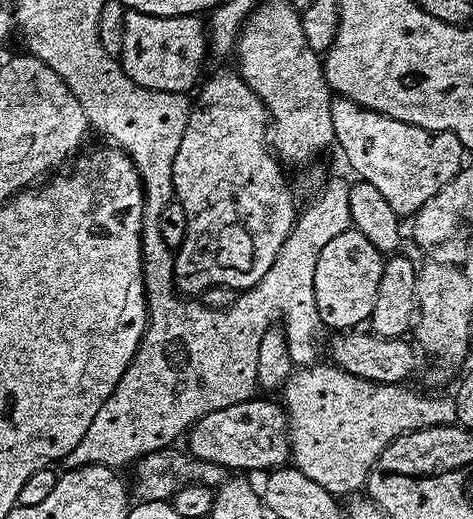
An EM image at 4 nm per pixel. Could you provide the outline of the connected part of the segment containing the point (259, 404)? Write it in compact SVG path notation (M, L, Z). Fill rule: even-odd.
M251 398L206 414L188 429L187 451L206 462L218 463L225 470L271 470L287 465L290 460L288 415L277 401L276 404L272 400Z

